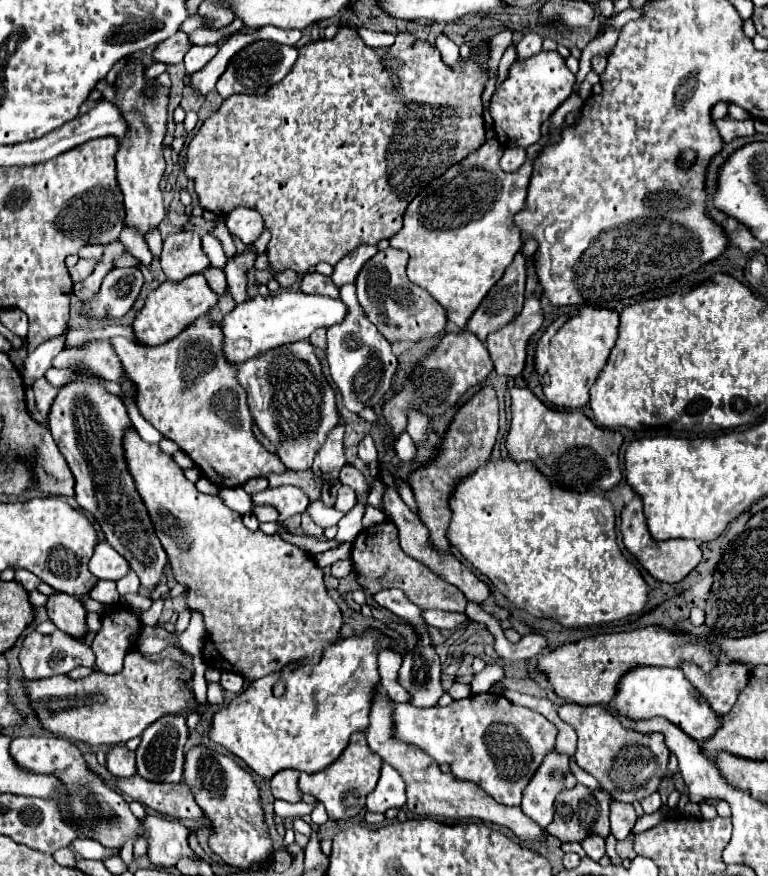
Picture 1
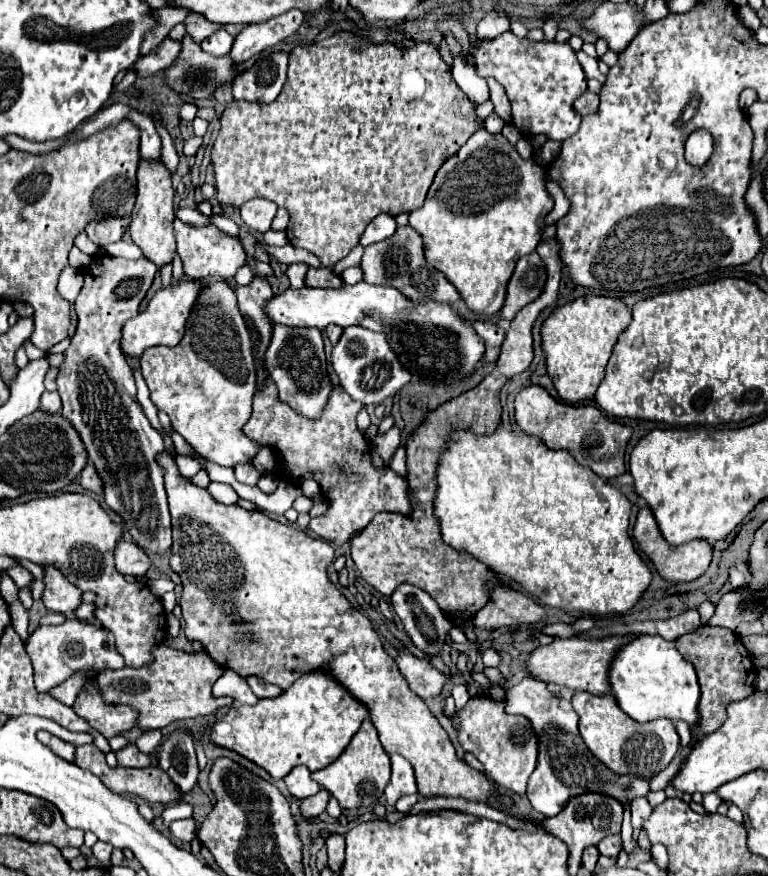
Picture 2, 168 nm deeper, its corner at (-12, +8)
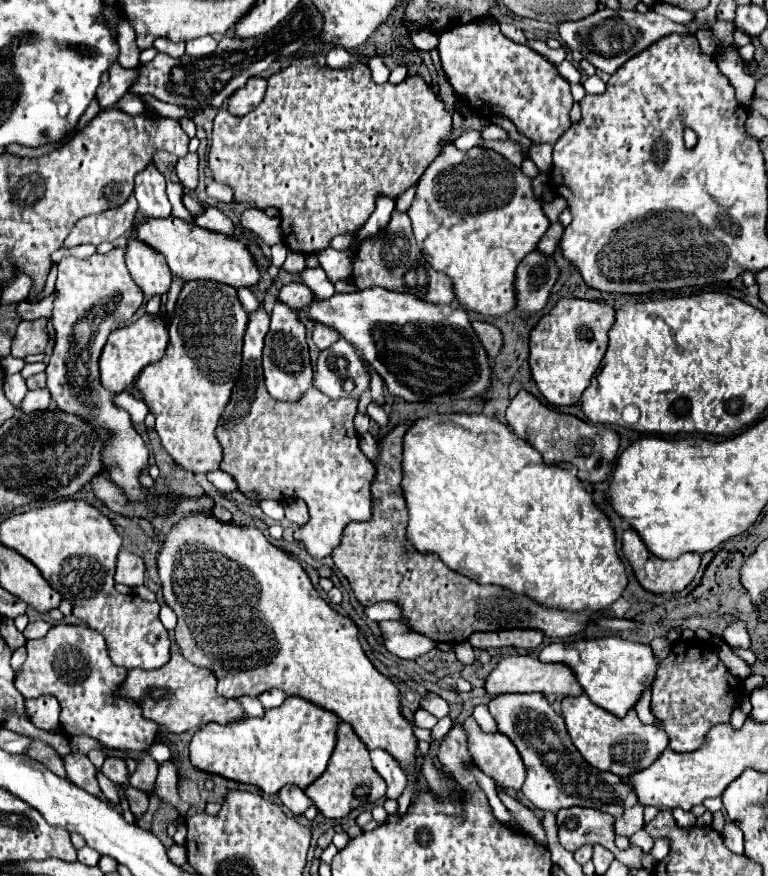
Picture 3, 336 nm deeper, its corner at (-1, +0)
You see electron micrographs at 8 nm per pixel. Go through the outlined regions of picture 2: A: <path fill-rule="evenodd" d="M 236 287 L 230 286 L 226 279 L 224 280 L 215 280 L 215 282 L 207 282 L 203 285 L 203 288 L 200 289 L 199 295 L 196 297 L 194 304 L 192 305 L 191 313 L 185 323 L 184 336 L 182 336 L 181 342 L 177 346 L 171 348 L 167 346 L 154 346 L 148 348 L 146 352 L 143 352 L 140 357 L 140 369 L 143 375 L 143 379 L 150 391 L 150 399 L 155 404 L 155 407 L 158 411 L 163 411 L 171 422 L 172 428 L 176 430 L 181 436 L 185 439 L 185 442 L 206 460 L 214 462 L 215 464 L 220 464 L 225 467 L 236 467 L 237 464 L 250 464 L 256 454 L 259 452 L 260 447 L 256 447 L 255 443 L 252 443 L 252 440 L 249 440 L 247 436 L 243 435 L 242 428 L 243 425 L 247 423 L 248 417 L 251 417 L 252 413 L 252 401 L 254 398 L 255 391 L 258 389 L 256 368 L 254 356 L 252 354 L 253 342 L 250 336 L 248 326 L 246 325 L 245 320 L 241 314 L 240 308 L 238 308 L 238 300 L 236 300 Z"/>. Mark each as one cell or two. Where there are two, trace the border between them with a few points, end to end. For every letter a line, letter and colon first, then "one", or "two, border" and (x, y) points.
A: one

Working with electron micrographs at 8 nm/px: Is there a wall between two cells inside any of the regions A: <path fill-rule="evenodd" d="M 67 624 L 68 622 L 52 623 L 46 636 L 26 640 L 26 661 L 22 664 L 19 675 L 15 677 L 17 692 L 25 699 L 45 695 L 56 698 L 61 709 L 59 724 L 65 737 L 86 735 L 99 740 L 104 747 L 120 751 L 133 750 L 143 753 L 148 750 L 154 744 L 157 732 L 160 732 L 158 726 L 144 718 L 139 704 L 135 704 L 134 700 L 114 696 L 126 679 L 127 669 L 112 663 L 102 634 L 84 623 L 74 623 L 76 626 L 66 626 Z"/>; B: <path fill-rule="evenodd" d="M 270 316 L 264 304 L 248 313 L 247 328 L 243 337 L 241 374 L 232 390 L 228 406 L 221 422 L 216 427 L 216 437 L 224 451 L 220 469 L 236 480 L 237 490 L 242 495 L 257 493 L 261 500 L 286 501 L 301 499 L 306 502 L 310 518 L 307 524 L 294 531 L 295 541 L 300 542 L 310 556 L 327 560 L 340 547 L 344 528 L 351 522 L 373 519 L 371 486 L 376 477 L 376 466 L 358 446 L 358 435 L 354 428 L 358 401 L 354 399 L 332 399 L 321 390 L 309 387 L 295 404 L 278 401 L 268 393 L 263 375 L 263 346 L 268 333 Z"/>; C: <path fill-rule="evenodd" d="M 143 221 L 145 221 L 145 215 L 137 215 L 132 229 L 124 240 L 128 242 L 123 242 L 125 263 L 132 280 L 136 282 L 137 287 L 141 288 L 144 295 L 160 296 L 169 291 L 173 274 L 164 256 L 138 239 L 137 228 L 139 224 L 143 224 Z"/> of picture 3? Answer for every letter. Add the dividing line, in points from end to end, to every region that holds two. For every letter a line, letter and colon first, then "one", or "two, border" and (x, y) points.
A: one
B: one
C: one

